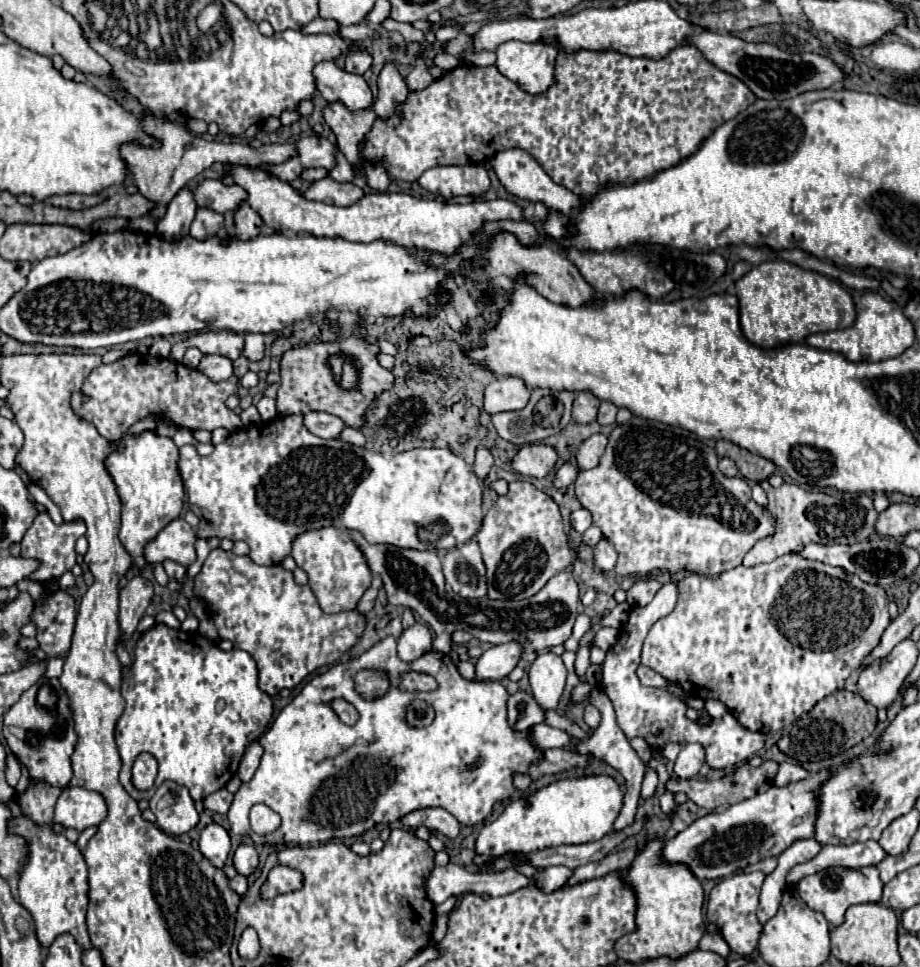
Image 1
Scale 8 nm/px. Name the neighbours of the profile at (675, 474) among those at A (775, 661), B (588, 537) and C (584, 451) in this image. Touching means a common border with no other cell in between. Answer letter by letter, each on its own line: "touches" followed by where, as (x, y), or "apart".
A: touches (718, 573)
B: touches (599, 529)
C: touches (601, 456)

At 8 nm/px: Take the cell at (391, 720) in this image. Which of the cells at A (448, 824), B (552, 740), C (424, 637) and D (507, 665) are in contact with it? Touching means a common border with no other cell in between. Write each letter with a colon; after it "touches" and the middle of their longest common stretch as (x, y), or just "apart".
A: touches (434, 806)
B: touches (533, 741)
C: touches (415, 659)
D: touches (486, 679)

